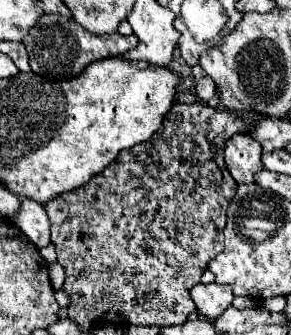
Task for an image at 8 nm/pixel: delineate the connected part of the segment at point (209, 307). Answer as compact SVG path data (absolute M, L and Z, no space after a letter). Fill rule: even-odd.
M195 284L191 288L191 298L199 310L199 314L209 316L209 318L217 318L223 314L223 310L227 306L231 306L233 300L233 292L231 286L225 284Z

